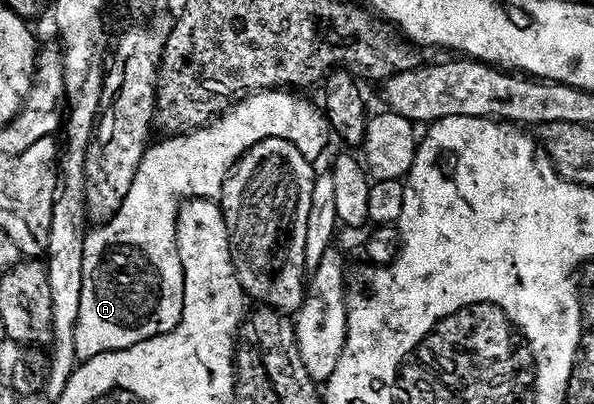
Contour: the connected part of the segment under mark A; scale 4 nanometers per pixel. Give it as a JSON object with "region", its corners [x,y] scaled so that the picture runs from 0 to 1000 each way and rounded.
{"region":[[[449,218],[446,225],[424,228],[404,248],[397,248],[379,277],[374,277],[365,292],[359,295],[343,314],[330,317],[323,327],[303,329],[300,334],[274,339],[274,347],[261,354],[256,351],[241,381],[241,396],[234,403],[231,428],[224,438],[224,458],[217,478],[210,478],[210,498],[204,498],[204,517],[190,540],[182,542],[165,557],[155,559],[145,574],[140,597],[140,693],[136,696],[136,765],[130,775],[126,797],[126,876],[135,891],[155,889],[178,869],[195,869],[210,864],[217,854],[231,854],[231,844],[244,844],[258,837],[259,829],[278,824],[301,802],[301,787],[308,780],[308,668],[305,666],[305,636],[298,626],[298,597],[295,594],[295,540],[301,525],[305,488],[315,485],[337,493],[367,495],[375,478],[375,446],[389,426],[389,416],[401,403],[402,391],[409,386],[426,359],[436,356],[438,349],[466,337],[471,344],[483,347],[490,356],[502,361],[508,386],[525,403],[535,401],[557,342],[556,304],[549,282],[532,260],[520,255],[513,243],[503,238],[508,233],[471,218]]]}

